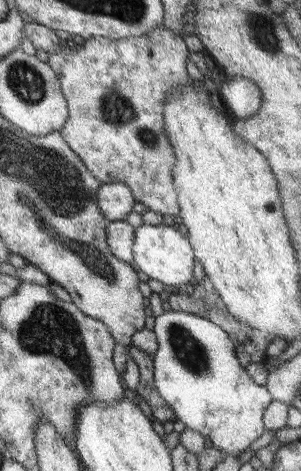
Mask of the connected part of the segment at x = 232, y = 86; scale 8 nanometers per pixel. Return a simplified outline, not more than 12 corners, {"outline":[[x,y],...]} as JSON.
{"outline":[[228,78],[218,95],[235,118],[261,106],[253,82]]}

